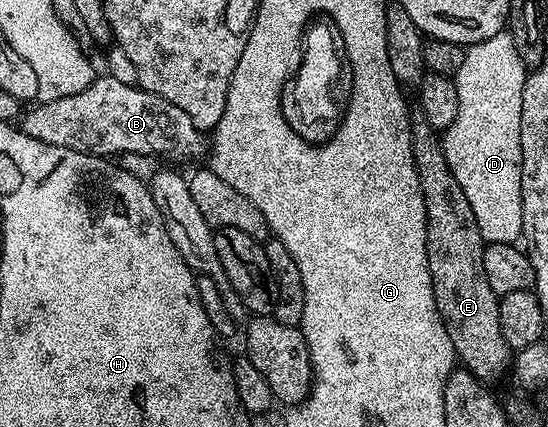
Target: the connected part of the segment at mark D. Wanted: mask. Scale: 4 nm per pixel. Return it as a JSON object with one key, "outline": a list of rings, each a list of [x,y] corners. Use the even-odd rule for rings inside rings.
{"outline":[[[506,30],[498,31],[493,37],[472,43],[464,50],[461,69],[453,76],[457,89],[457,117],[453,125],[442,132],[441,142],[445,161],[449,161],[449,169],[453,177],[457,177],[457,185],[461,185],[461,193],[469,201],[469,209],[473,209],[473,217],[477,217],[477,229],[481,229],[484,244],[520,242],[521,229],[521,89],[525,89],[529,68],[517,55],[513,37]]]}

